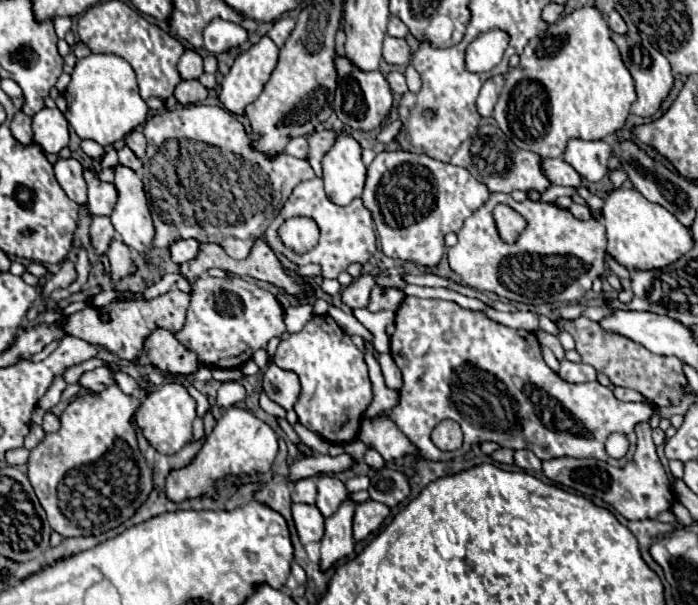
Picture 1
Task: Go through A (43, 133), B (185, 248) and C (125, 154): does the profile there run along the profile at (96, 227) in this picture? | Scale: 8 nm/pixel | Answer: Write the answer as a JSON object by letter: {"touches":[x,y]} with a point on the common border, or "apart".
{"A":"apart","B":"apart","C":"apart"}

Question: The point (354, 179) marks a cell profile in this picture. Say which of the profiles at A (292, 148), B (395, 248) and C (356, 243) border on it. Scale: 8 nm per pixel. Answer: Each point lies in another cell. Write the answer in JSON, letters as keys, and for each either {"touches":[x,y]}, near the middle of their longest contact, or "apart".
{"A":"apart","B":{"touches":[364,182]},"C":{"touches":[331,199]}}

